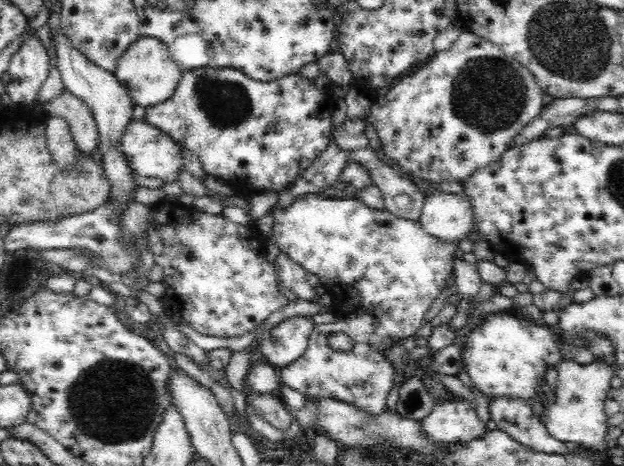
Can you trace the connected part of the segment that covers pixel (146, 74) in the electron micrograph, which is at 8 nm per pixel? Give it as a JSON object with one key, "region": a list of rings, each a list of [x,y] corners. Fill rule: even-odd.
{"region":[[[138,37],[118,59],[115,76],[139,106],[153,106],[168,99],[182,76],[182,69],[174,64],[169,55],[169,47],[154,37]]]}

